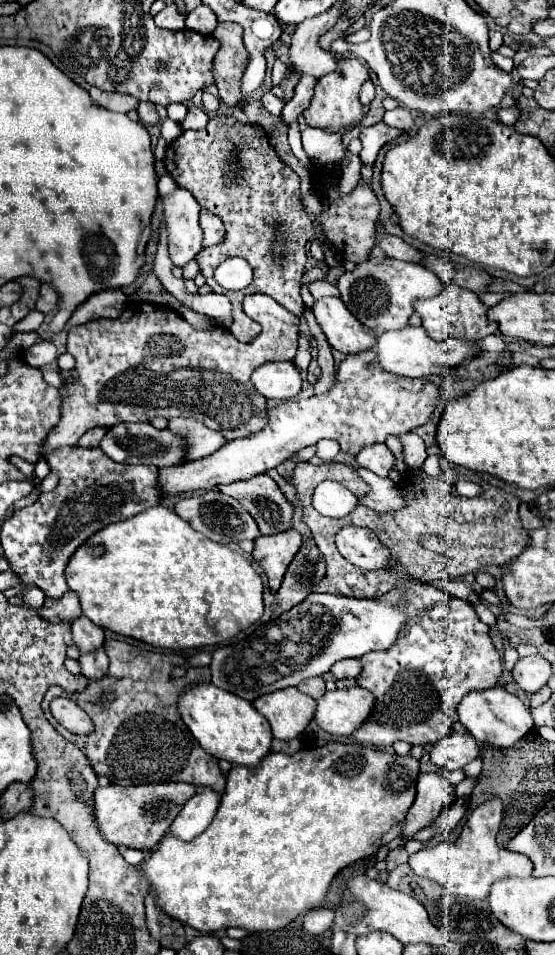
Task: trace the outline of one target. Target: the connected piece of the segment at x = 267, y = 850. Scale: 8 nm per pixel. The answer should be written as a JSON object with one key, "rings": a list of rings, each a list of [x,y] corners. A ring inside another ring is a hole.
{"rings":[[[328,743],[324,747],[318,749],[302,749],[294,755],[284,755],[284,753],[268,753],[256,767],[244,767],[244,765],[236,765],[230,769],[228,777],[226,777],[226,791],[222,795],[220,807],[216,811],[214,821],[208,825],[208,829],[204,833],[200,833],[198,837],[194,837],[192,841],[182,841],[172,833],[166,833],[158,847],[154,847],[148,855],[146,861],[142,861],[140,871],[146,877],[152,893],[156,895],[156,905],[162,913],[166,913],[170,919],[180,921],[200,933],[214,933],[220,929],[228,929],[228,927],[240,927],[246,929],[250,933],[268,933],[268,931],[278,931],[284,929],[290,921],[294,921],[300,913],[308,913],[312,909],[324,907],[326,901],[326,893],[330,887],[330,881],[334,879],[334,875],[364,857],[374,855],[380,847],[388,845],[392,839],[396,839],[402,833],[402,821],[408,813],[408,809],[414,803],[416,797],[416,779],[418,779],[418,771],[420,763],[412,757],[400,757],[396,753],[386,753],[386,751],[376,751],[372,747],[362,747],[362,745],[342,745],[342,743]]]}

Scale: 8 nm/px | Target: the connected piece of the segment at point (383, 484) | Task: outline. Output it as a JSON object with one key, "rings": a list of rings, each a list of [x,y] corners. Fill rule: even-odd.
{"rings":[[[354,467],[354,469],[370,485],[370,493],[362,501],[364,505],[372,507],[374,511],[392,511],[392,509],[400,509],[404,505],[392,479],[388,479],[388,477],[382,479],[382,477],[378,477],[372,471],[362,469],[362,467]]]}

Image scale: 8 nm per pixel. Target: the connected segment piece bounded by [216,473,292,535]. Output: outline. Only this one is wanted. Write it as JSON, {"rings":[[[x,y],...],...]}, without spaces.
{"rings":[[[268,473],[234,481],[230,485],[218,485],[216,489],[238,499],[258,523],[262,535],[274,535],[292,527],[292,505]]]}

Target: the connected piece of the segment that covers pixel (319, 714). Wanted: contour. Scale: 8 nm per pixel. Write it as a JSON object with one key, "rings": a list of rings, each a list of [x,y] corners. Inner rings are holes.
{"rings":[[[358,685],[352,689],[326,691],[320,699],[316,699],[314,721],[326,733],[346,737],[364,723],[368,711],[372,711],[372,703],[372,693]]]}

